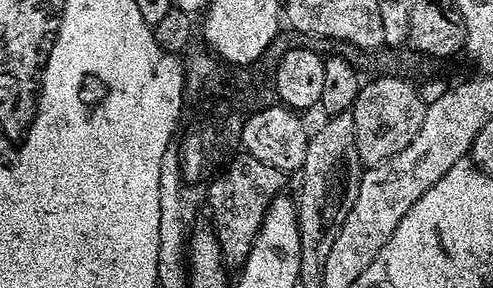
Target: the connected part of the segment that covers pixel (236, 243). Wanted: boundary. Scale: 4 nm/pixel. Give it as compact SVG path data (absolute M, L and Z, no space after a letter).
M242 152L240 156L234 156L208 182L209 217L213 220L211 228L219 241L222 258L234 267L245 264L267 207L276 197L282 196L284 189L281 188L285 185L286 177L282 170L263 163L263 159L255 159L250 153Z

